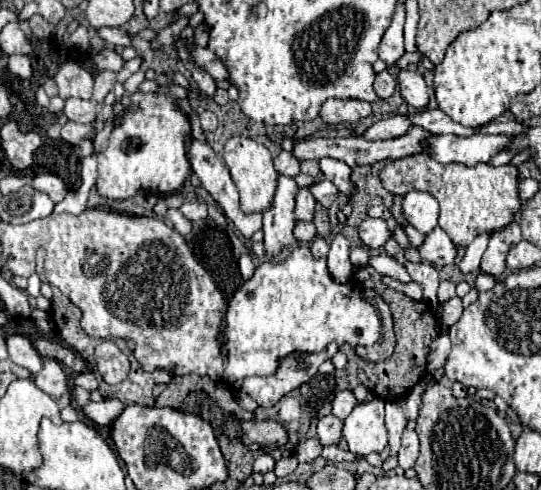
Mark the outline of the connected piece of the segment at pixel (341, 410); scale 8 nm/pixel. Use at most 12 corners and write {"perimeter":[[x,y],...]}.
{"perimeter":[[350,390],[338,392],[332,414],[346,420],[358,400]]}

